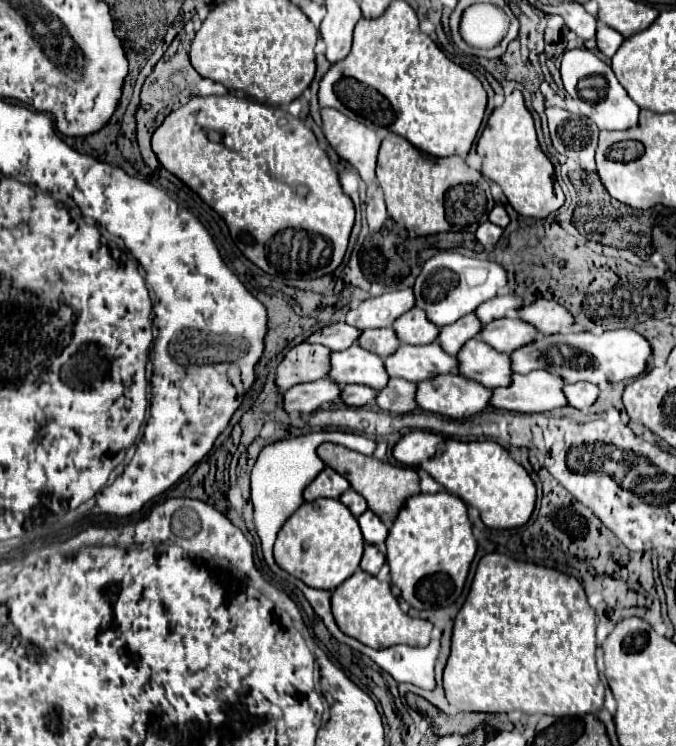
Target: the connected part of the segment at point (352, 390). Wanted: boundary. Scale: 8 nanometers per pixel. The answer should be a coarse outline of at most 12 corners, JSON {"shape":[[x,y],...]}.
{"shape":[[344,385],[340,399],[348,407],[374,401],[376,391],[366,385]]}

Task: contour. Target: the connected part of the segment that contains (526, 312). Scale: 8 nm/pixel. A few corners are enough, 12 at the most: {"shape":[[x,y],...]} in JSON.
{"shape":[[536,299],[518,317],[542,335],[568,333],[574,319],[556,301]]}

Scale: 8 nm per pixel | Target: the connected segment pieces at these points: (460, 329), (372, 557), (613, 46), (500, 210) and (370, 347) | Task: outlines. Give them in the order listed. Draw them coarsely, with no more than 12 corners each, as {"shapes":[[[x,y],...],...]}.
{"shapes":[[[474,313],[442,327],[436,341],[454,355],[476,337],[482,323]],[[366,545],[360,567],[378,575],[386,555],[378,545]],[[598,25],[598,49],[614,57],[624,37],[608,25]],[[496,205],[490,211],[490,221],[494,225],[506,227],[508,213],[504,207]],[[366,329],[356,345],[386,357],[400,345],[392,329]]]}

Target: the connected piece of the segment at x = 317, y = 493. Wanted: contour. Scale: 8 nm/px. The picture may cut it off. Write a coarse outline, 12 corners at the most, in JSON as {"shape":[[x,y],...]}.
{"shape":[[326,467],[304,491],[306,501],[338,499],[348,481]]}

